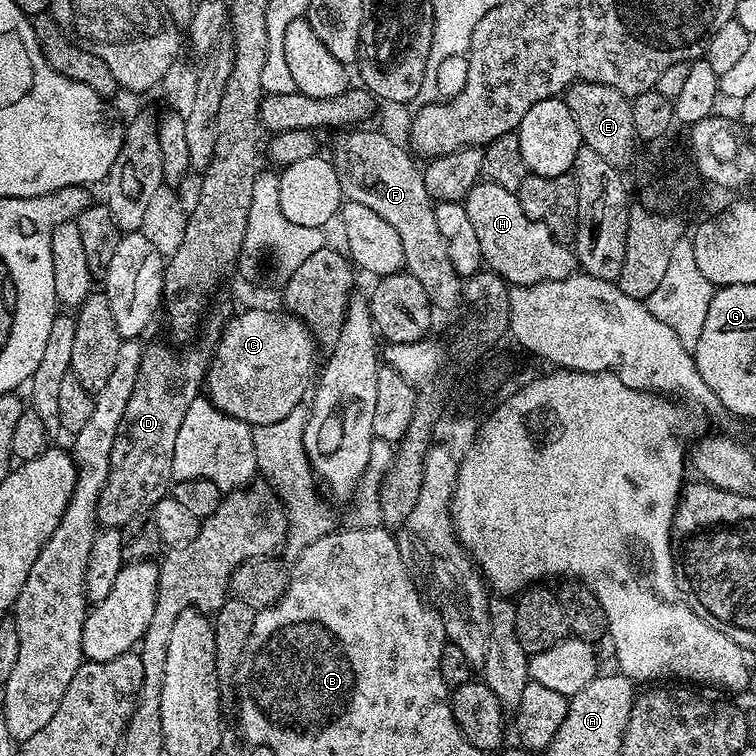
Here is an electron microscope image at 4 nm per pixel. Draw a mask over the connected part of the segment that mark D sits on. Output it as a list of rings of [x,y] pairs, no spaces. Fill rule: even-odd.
[[[149,343],[144,349],[142,362],[138,366],[138,379],[134,382],[130,402],[126,402],[126,414],[122,414],[122,422],[116,427],[114,446],[108,455],[108,477],[96,507],[96,519],[101,529],[123,529],[135,516],[155,509],[156,504],[169,495],[174,480],[172,463],[178,429],[182,427],[182,418],[186,418],[186,410],[190,410],[190,402],[198,399],[205,387],[210,363],[209,353],[207,356],[202,349],[192,347],[184,346],[177,350],[175,347],[167,348],[164,344]]]

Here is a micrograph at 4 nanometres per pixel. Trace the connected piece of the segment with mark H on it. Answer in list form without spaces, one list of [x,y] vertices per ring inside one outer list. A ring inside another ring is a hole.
[[[487,178],[481,179],[462,203],[466,214],[470,214],[470,223],[478,233],[485,265],[508,281],[509,285],[523,286],[540,284],[543,280],[561,280],[577,271],[575,251],[559,244],[553,229],[541,220],[530,219],[526,210],[522,210],[519,195],[506,190],[506,186],[498,186]]]

